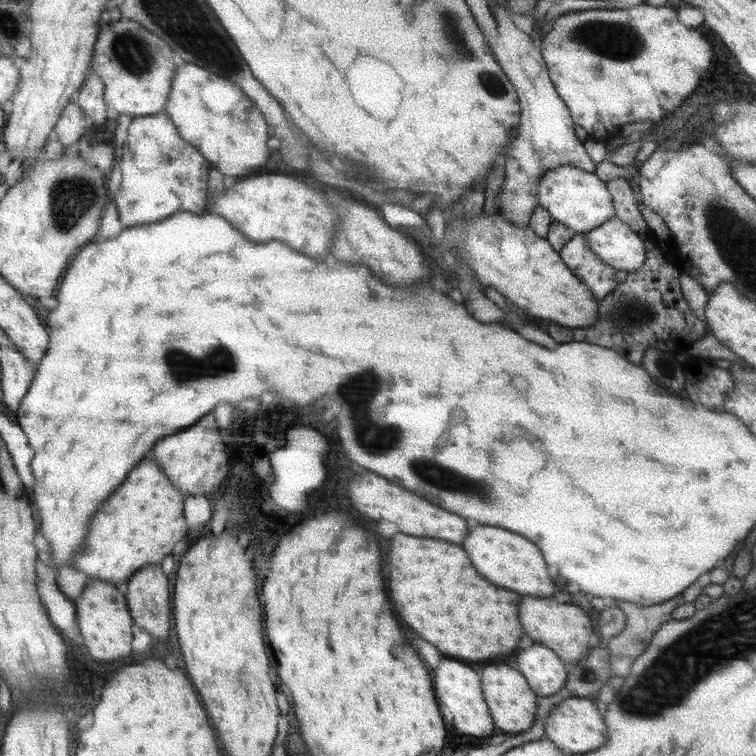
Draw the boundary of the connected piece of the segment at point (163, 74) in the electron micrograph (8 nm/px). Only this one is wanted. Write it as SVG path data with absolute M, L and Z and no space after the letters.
M125 16L113 22L109 32L101 34L95 48L93 72L107 84L107 102L115 116L133 114L135 118L145 118L167 110L179 74L179 60L175 60L173 54L177 52L165 38Z

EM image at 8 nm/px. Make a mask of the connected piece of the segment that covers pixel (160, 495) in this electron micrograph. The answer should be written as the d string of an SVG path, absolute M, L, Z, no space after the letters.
M145 458L131 472L127 482L97 512L91 536L75 558L73 568L87 572L91 580L117 584L129 582L145 566L163 562L167 554L173 556L173 548L183 544L181 538L189 532L185 502L185 492L175 486L163 466L157 460Z

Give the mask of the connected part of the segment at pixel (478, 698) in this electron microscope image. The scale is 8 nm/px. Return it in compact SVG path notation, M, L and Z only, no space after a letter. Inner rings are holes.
M445 658L441 662L441 666L435 670L435 690L439 694L441 704L447 708L447 712L453 714L453 722L457 726L457 730L461 730L463 734L471 734L471 736L491 736L495 732L495 720L493 720L493 712L489 710L489 704L485 700L485 692L481 686L481 676L471 668L465 666L457 660L449 660Z

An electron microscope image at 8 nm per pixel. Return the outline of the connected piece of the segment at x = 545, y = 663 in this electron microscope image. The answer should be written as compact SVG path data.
M535 644L531 650L523 650L517 656L517 662L519 670L527 674L533 690L539 696L557 696L563 688L567 688L569 664L555 650Z

